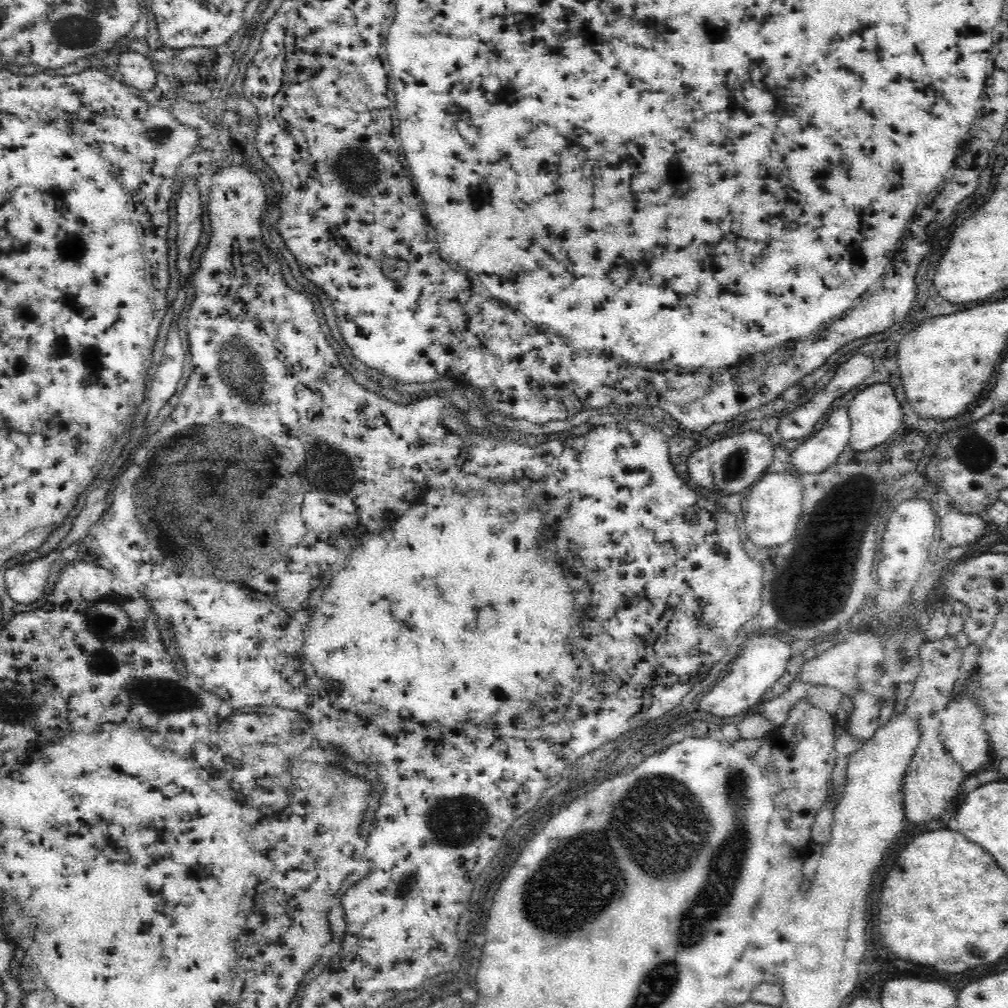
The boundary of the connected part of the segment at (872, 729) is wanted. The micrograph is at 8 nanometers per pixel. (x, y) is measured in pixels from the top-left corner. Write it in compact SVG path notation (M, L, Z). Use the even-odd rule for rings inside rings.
M858 697L853 700L853 713L850 715L850 724L846 730L860 740L870 740L879 728L879 705L869 697Z

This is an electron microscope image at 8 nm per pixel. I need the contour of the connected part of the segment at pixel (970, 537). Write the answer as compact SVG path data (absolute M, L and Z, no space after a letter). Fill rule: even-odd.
M951 510L939 523L942 539L953 547L978 541L988 532L988 524L991 521L981 515L962 515L956 510Z

